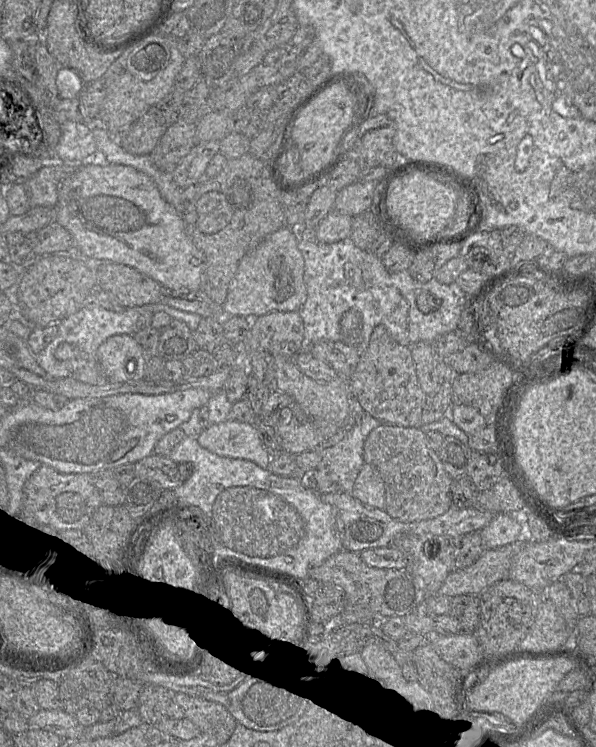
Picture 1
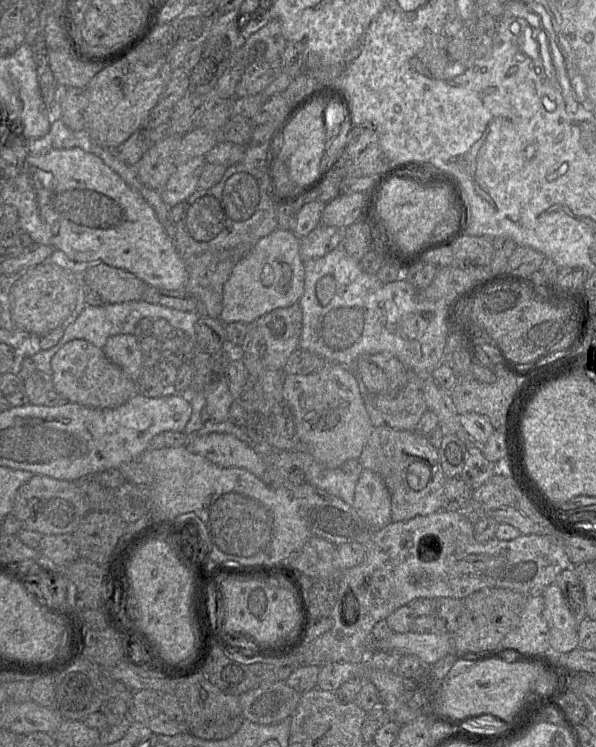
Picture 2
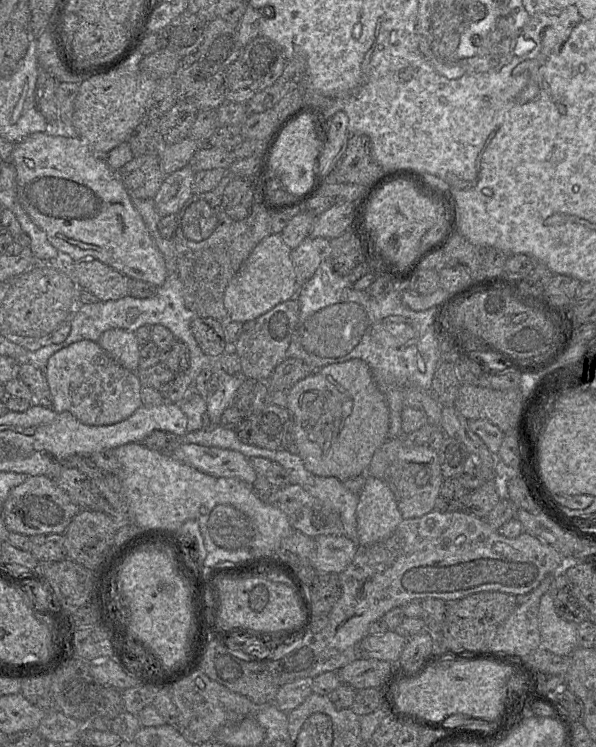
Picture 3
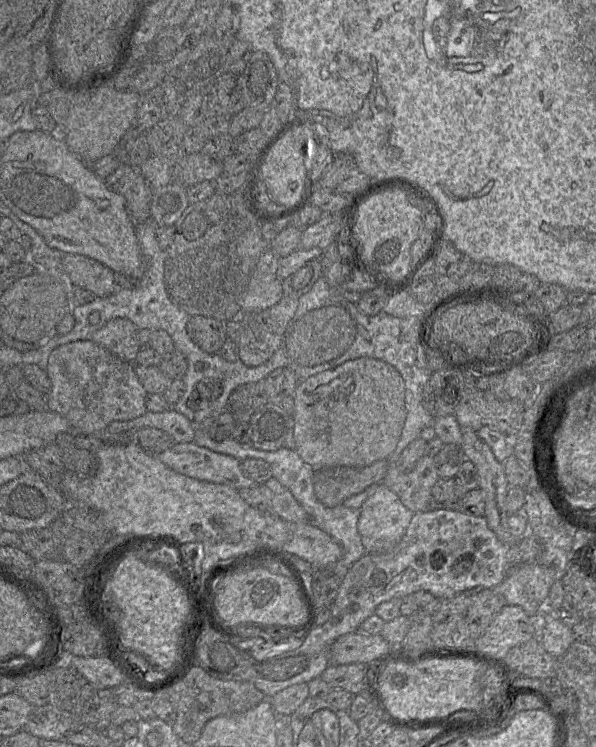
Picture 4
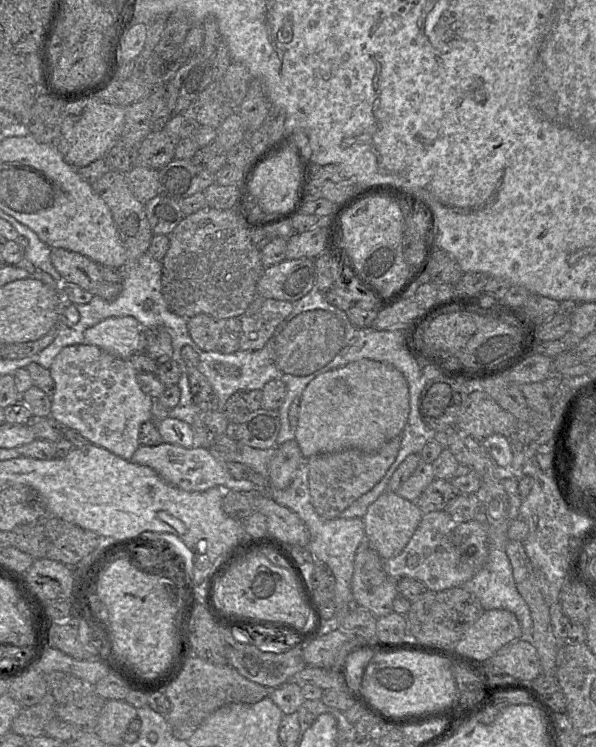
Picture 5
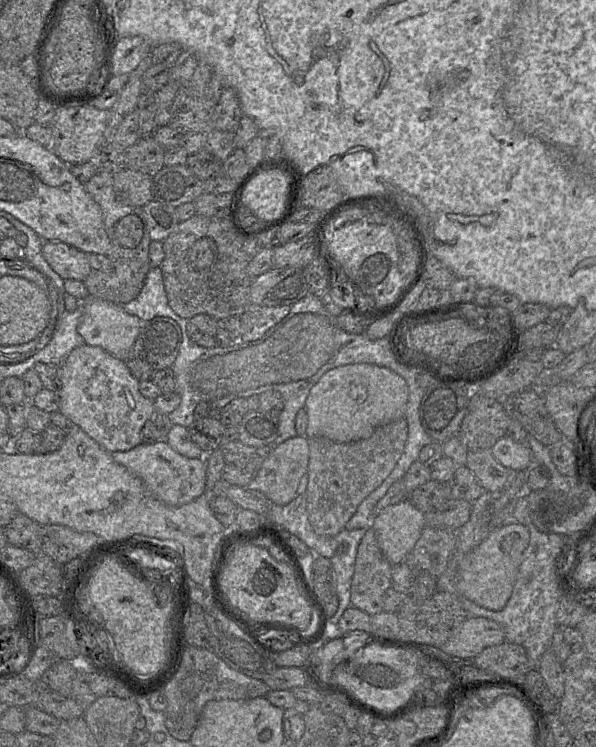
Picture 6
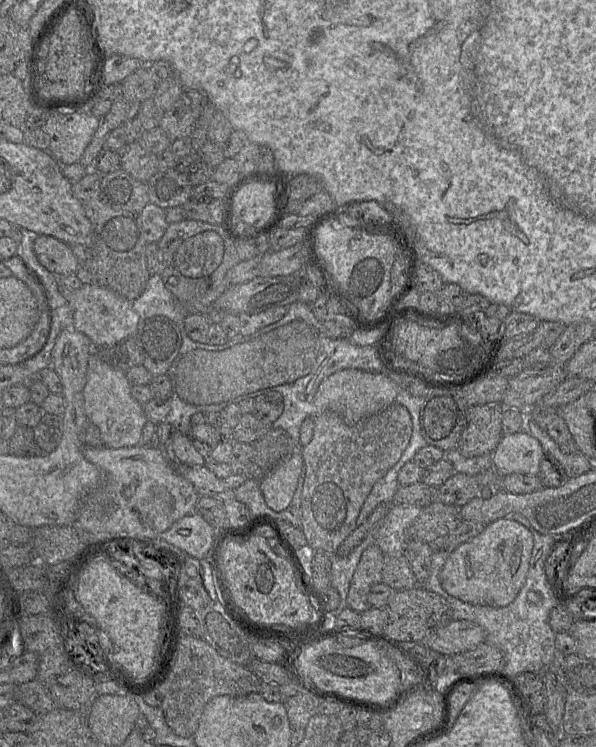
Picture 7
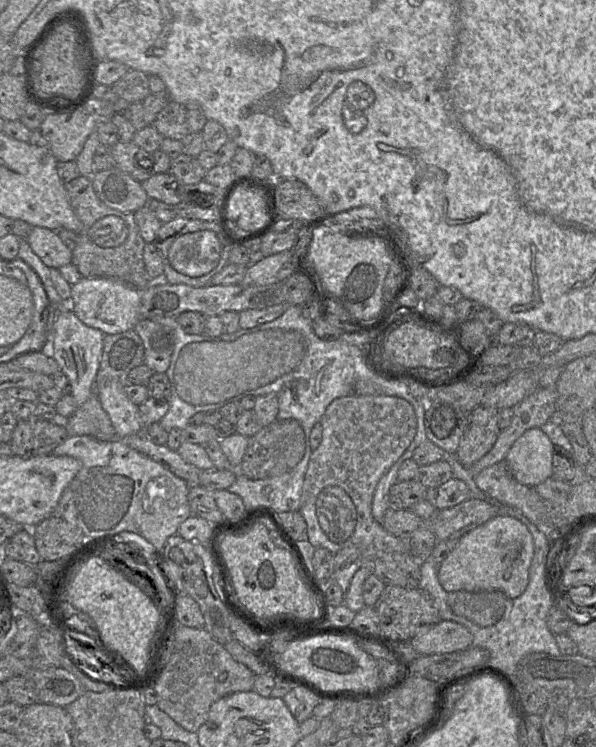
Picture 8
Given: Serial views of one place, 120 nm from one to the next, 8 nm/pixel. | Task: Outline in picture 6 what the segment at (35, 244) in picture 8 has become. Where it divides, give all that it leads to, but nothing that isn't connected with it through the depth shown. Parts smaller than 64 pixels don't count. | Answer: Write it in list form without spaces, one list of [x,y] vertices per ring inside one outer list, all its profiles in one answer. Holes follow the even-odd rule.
[[[44,241],[44,258],[61,278],[84,281],[92,268],[87,253],[61,241]]]

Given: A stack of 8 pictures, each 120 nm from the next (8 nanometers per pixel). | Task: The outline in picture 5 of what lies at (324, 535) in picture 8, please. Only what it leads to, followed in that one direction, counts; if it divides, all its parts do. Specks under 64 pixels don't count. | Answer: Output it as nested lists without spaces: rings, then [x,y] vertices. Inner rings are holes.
[[[401,436],[386,443],[376,453],[368,454],[357,449],[323,453],[306,459],[308,483],[312,505],[323,518],[334,519],[354,501],[370,491],[394,463],[401,446]]]

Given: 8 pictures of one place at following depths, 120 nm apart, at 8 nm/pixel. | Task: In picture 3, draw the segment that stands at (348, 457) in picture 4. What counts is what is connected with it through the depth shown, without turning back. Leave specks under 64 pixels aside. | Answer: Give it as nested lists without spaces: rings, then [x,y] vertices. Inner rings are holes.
[[[350,359],[315,370],[287,391],[294,442],[305,468],[340,481],[366,475],[375,451],[389,438],[389,407],[368,364]]]

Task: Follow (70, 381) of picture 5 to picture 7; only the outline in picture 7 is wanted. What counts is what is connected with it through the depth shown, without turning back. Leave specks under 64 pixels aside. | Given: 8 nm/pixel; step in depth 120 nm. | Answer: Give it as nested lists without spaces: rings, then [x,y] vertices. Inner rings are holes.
[[[93,346],[93,352],[90,354],[87,364],[87,371],[86,371],[86,383],[83,389],[83,397],[84,397],[84,411],[88,418],[88,421],[95,425],[99,431],[102,438],[102,444],[106,447],[113,448],[113,449],[119,449],[123,447],[131,447],[140,444],[141,434],[144,425],[148,421],[144,414],[143,405],[140,404],[135,400],[135,398],[131,394],[132,384],[129,382],[128,378],[126,377],[126,372],[121,371],[119,369],[116,369],[106,362],[104,362],[96,353]]]

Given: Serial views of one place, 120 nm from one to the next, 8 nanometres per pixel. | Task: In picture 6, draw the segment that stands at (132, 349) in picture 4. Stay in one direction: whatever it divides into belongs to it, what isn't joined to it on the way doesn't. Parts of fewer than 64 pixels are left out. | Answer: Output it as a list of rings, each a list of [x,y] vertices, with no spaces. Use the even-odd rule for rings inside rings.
[[[88,295],[81,303],[82,317],[77,331],[83,337],[85,343],[91,346],[99,346],[121,360],[128,360],[130,349],[139,336],[142,320],[127,313],[123,306],[100,298]]]

